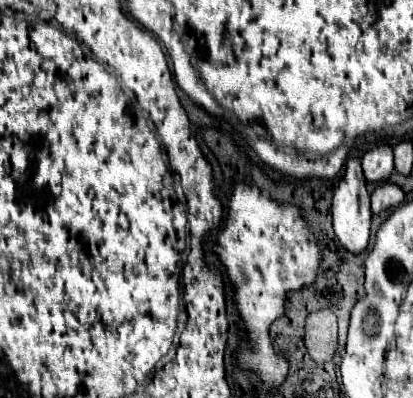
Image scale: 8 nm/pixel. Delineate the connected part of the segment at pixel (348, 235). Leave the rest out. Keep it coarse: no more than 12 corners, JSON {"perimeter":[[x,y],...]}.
{"perimeter":[[359,159],[333,197],[333,229],[349,253],[369,243],[371,207]]}

